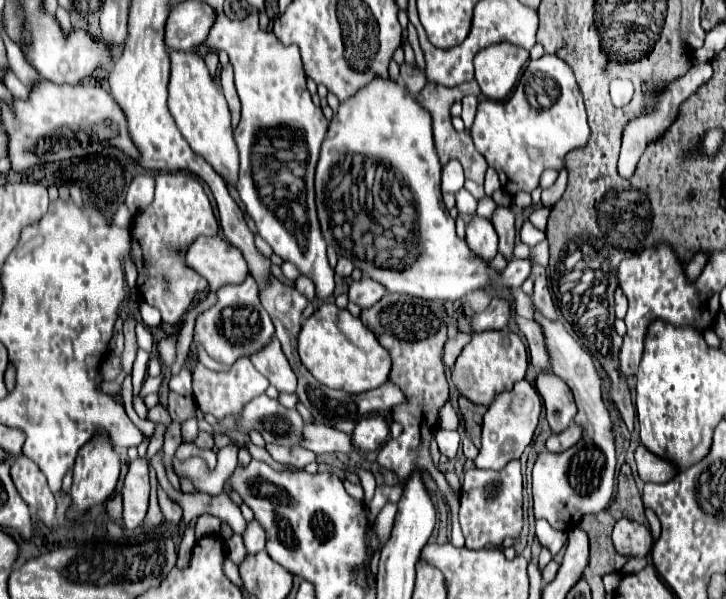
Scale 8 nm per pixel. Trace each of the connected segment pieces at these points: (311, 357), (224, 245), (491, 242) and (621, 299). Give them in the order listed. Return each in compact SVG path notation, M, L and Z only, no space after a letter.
M334 303L320 305L312 317L304 319L298 333L298 355L304 367L330 389L364 393L388 381L388 353L358 317L346 309L338 309Z
M200 235L194 239L184 253L184 261L188 267L206 277L212 291L216 291L220 283L240 283L240 279L248 275L248 265L240 251L218 235Z
M478 215L472 217L466 227L466 243L482 261L490 263L498 253L498 235L492 221Z
M618 287L616 293L614 293L614 309L616 309L616 317L622 319L626 315L626 309L628 309L628 301L626 301L626 295L622 293L622 289Z

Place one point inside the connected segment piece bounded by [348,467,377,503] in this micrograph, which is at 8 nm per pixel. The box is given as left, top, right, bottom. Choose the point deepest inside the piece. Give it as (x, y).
(368, 483)

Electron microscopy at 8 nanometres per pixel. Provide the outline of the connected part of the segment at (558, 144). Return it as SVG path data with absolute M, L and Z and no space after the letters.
M542 55L524 69L514 93L504 101L480 101L472 139L476 149L486 157L488 165L500 175L502 187L514 195L516 191L532 191L544 169L560 171L564 157L572 149L588 143L590 127L582 93L576 85L572 69L558 55Z

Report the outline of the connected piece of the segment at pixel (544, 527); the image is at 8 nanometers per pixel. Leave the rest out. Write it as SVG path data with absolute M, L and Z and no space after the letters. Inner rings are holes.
M544 519L536 521L536 537L544 547L548 547L552 551L552 555L556 555L562 549L562 545L566 543L566 533L552 529L550 523Z

